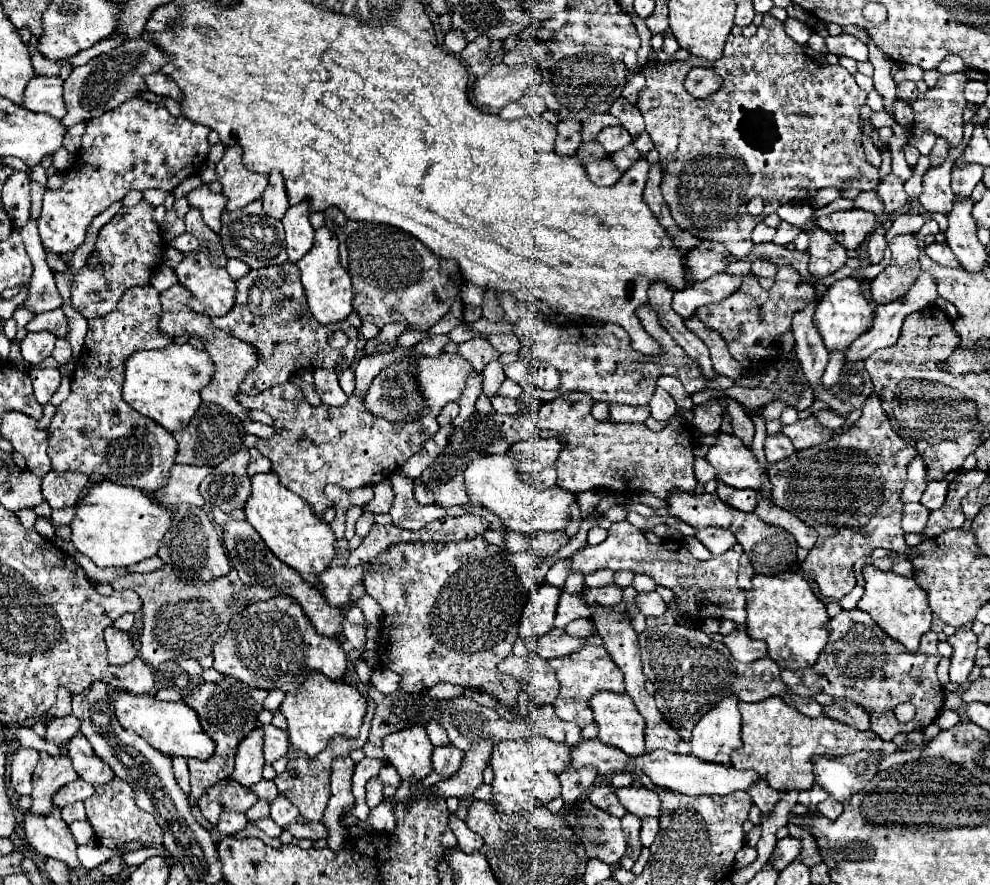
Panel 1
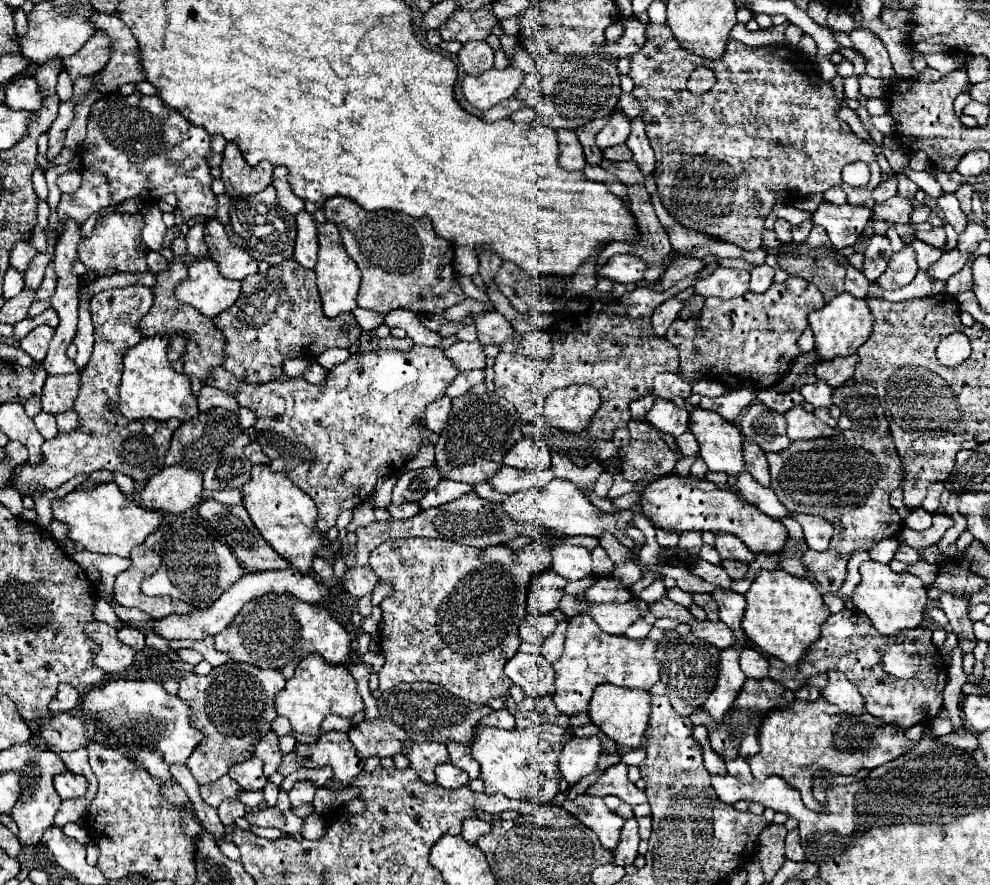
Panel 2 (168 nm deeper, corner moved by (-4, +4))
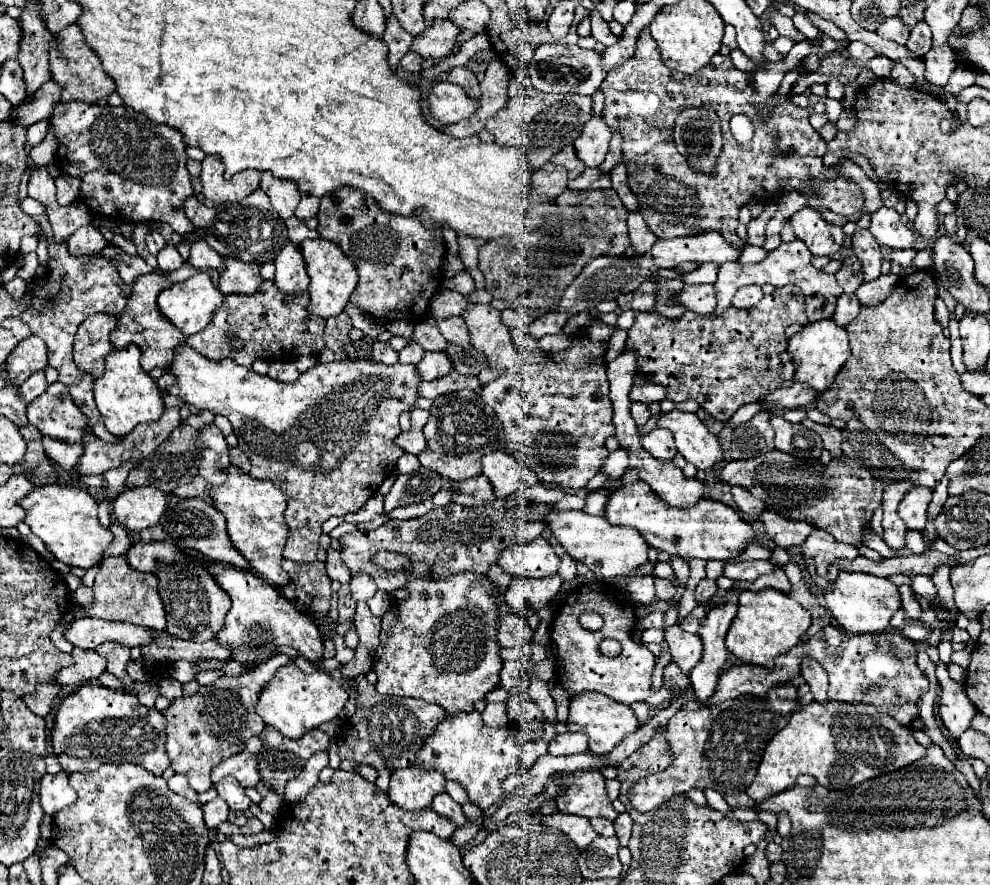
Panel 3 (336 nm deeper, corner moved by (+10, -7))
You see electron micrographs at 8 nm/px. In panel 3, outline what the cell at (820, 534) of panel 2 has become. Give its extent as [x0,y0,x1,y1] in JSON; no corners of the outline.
[800,528,858,576]

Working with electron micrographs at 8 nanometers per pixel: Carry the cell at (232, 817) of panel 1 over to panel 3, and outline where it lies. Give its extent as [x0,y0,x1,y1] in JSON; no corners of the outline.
[202,798,230,830]

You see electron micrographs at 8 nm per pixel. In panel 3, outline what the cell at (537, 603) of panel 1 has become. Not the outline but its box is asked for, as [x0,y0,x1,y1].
[504,574,562,616]

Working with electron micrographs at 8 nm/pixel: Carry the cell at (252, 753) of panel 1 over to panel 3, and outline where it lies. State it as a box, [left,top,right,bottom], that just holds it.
[216,778,252,812]

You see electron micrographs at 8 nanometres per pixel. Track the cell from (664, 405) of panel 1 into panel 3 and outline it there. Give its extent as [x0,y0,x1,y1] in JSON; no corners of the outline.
[640,428,676,460]

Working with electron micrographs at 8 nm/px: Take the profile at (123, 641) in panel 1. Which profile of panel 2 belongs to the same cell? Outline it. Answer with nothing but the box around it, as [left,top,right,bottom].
[84,621,134,673]

